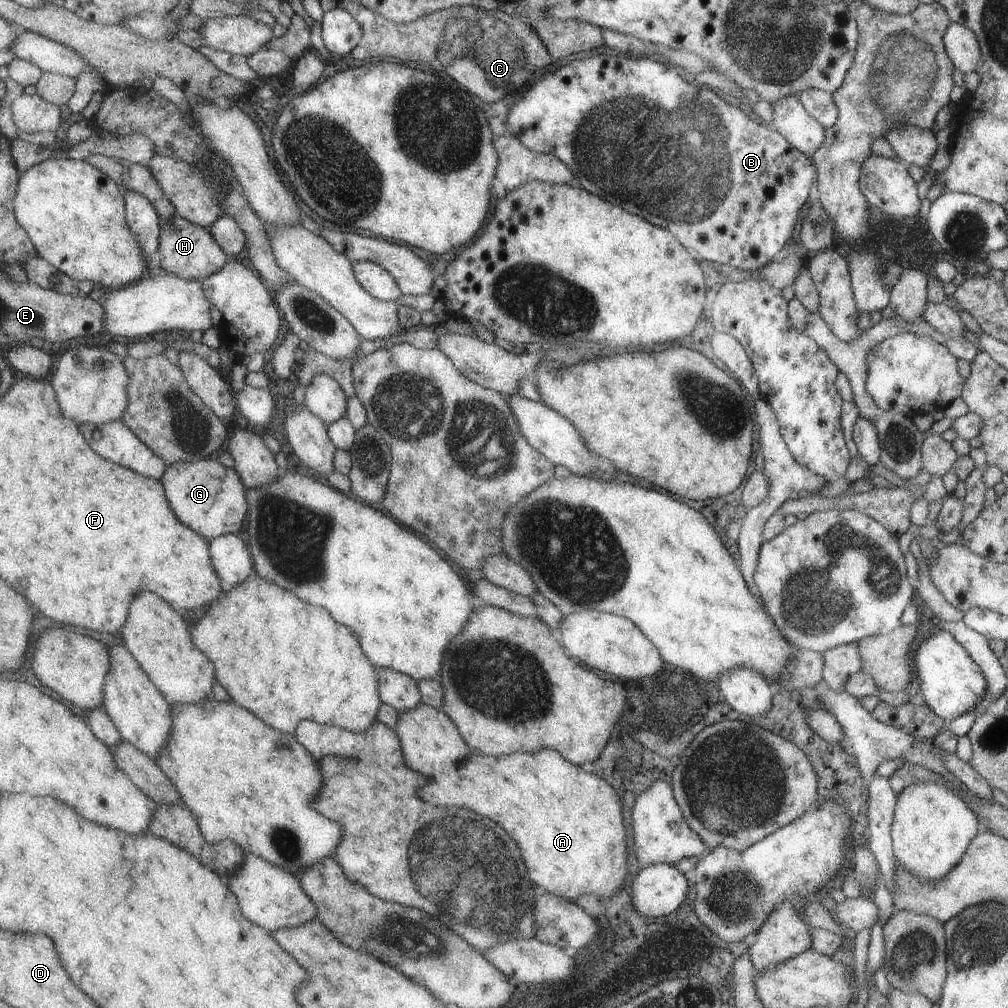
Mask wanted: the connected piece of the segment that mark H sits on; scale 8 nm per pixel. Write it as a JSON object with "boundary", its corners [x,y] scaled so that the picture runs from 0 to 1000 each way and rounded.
{"boundary":[[[174,213],[170,218],[161,217],[161,233],[159,244],[159,267],[179,274],[182,278],[200,278],[207,276],[213,270],[219,270],[226,261],[227,254],[219,246],[214,235],[206,226],[191,222],[180,213]]]}

